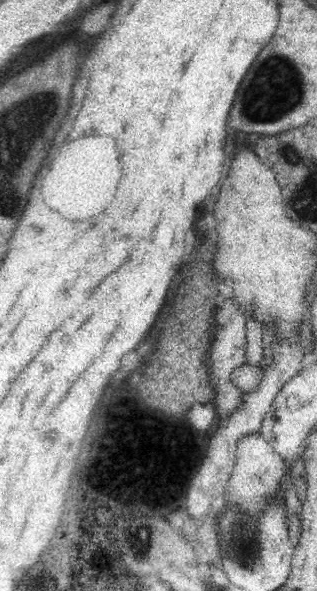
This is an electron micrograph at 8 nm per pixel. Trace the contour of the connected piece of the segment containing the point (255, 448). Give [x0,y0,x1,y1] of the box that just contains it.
[225,431,282,518]

